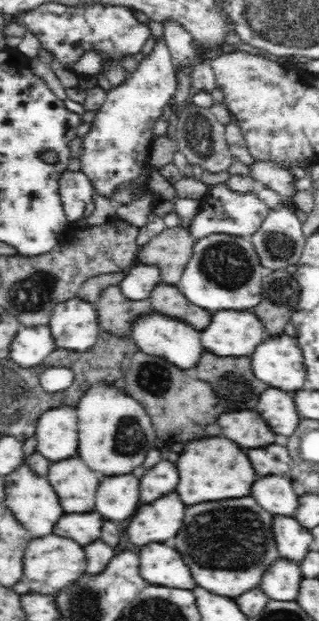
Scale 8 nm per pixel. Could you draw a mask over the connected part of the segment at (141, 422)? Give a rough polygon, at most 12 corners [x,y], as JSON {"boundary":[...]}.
{"boundary":[[123,389],[81,397],[79,456],[105,476],[139,468],[152,423]]}

